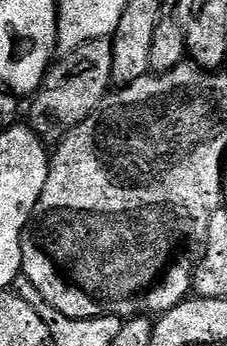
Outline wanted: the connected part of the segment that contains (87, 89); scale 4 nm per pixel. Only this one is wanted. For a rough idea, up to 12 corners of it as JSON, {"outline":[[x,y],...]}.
{"outline":[[112,39],[50,67],[27,108],[42,144],[60,144],[109,95]]}

